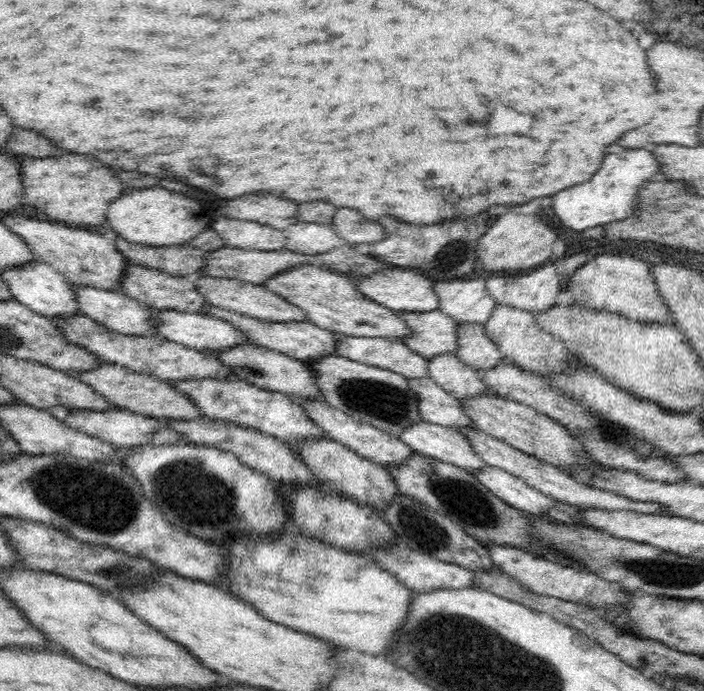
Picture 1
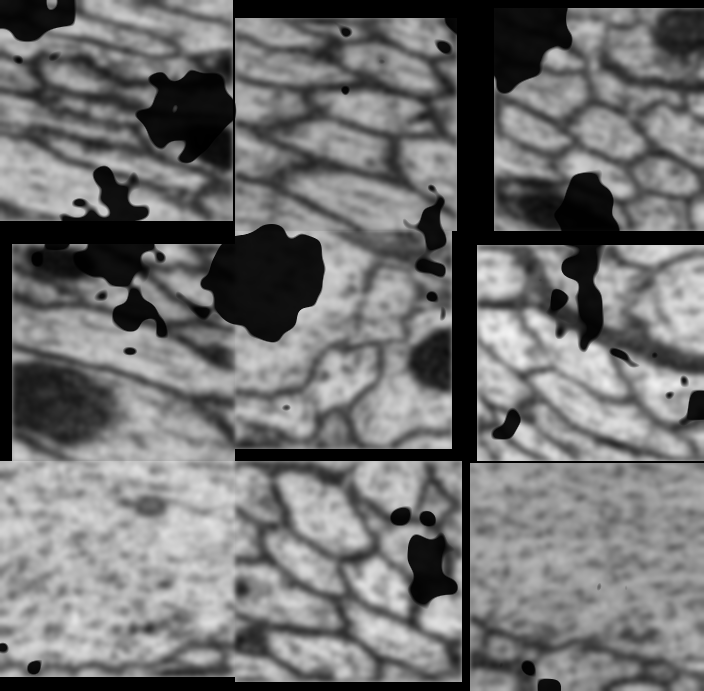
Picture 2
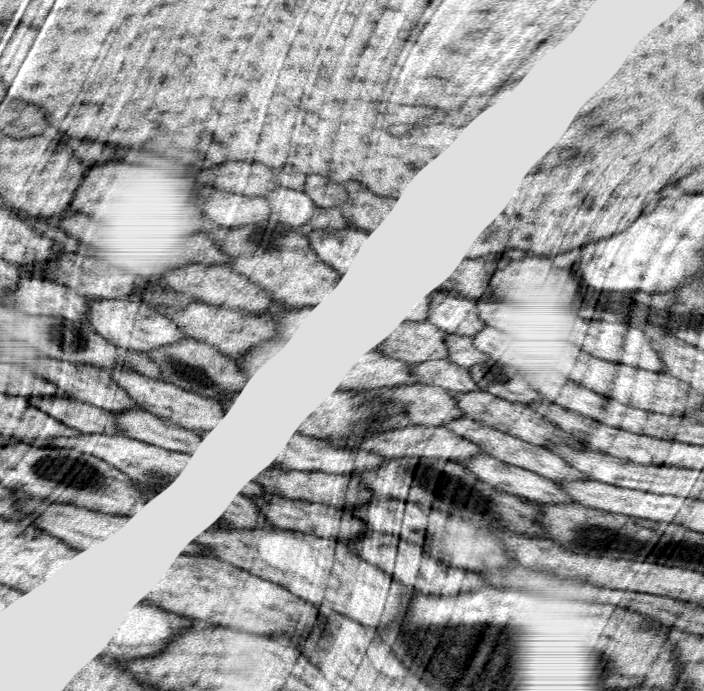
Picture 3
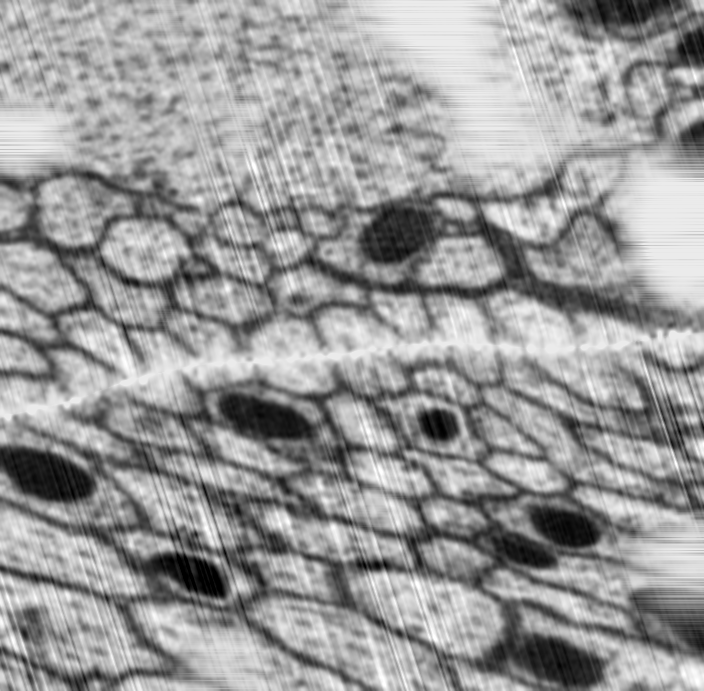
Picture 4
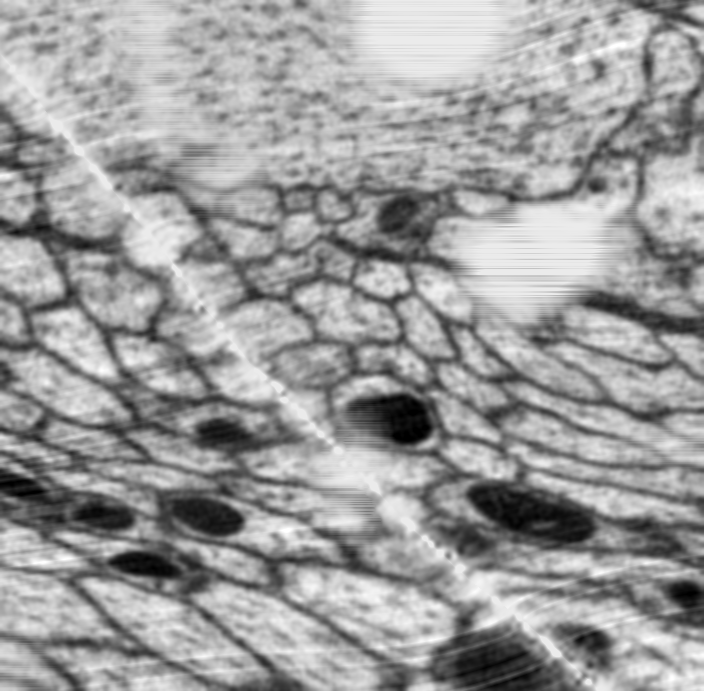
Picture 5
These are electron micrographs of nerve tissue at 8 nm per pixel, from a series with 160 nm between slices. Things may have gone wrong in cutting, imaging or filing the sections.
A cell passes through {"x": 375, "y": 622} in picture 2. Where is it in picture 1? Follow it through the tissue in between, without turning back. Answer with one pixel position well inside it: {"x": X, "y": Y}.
{"x": 1, "y": 328}

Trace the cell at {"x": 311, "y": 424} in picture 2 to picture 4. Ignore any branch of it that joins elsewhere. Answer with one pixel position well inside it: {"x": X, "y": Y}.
{"x": 540, "y": 221}

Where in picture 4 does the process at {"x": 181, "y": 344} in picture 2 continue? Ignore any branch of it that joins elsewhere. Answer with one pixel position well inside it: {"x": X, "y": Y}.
{"x": 6, "y": 536}

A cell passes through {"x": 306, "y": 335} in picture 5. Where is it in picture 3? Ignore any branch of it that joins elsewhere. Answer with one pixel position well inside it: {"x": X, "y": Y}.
{"x": 214, "y": 284}

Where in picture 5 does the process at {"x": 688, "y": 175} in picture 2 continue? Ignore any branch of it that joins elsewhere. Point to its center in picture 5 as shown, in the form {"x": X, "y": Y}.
{"x": 321, "y": 365}

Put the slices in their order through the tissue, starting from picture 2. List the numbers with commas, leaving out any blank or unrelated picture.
2, 4, 5, 1, 3

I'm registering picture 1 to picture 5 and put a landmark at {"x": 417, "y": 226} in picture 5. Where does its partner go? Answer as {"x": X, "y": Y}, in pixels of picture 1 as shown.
{"x": 459, "y": 249}

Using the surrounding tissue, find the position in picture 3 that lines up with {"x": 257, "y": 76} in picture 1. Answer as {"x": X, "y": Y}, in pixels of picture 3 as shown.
{"x": 200, "y": 34}

